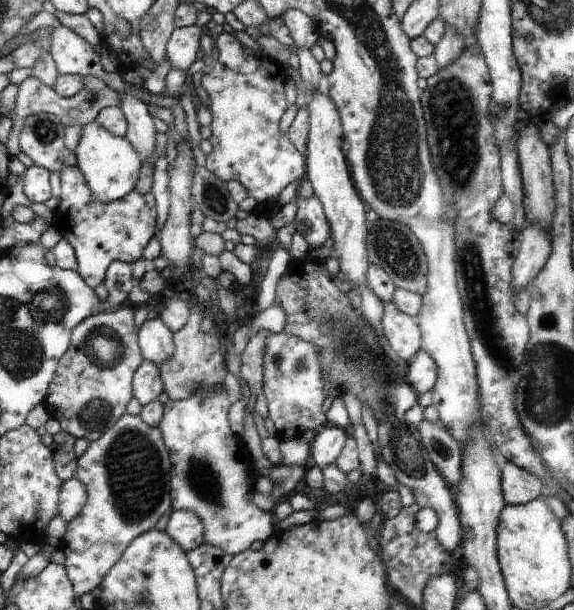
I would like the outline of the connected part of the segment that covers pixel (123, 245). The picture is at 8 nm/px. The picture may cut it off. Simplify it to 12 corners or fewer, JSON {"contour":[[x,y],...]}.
{"contour":[[77,166],[60,171],[52,226],[93,287],[152,239],[156,202],[136,188],[102,204]]}

